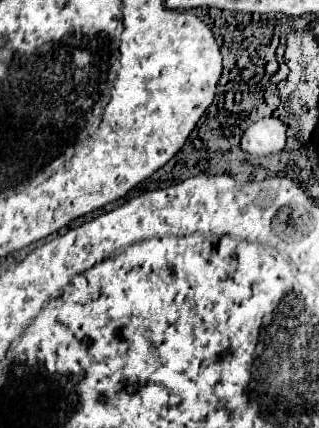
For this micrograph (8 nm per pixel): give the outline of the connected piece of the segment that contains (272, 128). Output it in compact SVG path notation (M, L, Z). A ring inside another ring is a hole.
M265 116L247 126L241 136L241 148L251 154L273 154L281 152L285 146L285 126L275 116Z

